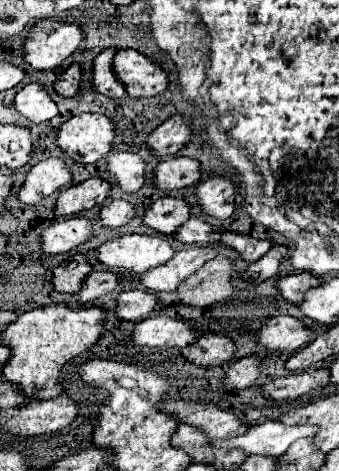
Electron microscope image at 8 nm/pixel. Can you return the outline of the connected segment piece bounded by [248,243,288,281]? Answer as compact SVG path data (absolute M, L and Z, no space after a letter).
M272 245L270 251L266 255L262 255L260 261L256 263L250 263L248 265L248 275L254 279L254 281L266 281L274 275L278 275L278 267L280 267L280 261L282 257L288 253L288 249L284 245Z

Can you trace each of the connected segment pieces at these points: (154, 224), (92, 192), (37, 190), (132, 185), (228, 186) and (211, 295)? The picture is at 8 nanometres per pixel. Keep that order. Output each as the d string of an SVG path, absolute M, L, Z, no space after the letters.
M160 197L144 213L144 225L154 229L156 233L170 235L176 231L176 227L186 223L188 217L190 217L190 207L184 199Z
M92 177L88 181L82 181L78 185L68 187L66 191L60 193L54 205L56 215L74 215L86 209L92 209L96 205L102 205L104 199L110 193L110 183Z
M56 157L44 159L36 163L26 175L18 191L18 201L24 205L36 205L38 201L42 201L42 197L52 195L62 185L70 185L70 179L72 173L68 171L62 159Z
M134 151L112 153L106 159L106 169L114 175L116 185L124 193L136 193L146 183L146 179L144 179L144 161Z
M210 177L196 185L196 199L204 213L214 219L228 219L234 213L236 185L224 177Z
M216 257L180 283L178 301L192 307L216 305L232 295L232 277L234 265L226 257Z

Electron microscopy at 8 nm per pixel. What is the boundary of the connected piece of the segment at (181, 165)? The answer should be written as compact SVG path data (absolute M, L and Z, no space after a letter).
M170 157L156 165L152 185L162 191L172 191L196 185L198 181L200 181L200 165L196 159Z

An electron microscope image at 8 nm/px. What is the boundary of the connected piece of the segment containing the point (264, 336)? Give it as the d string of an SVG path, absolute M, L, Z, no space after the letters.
M272 317L268 323L260 327L258 343L268 351L286 351L294 353L302 345L310 343L314 339L314 333L302 325L296 317Z

